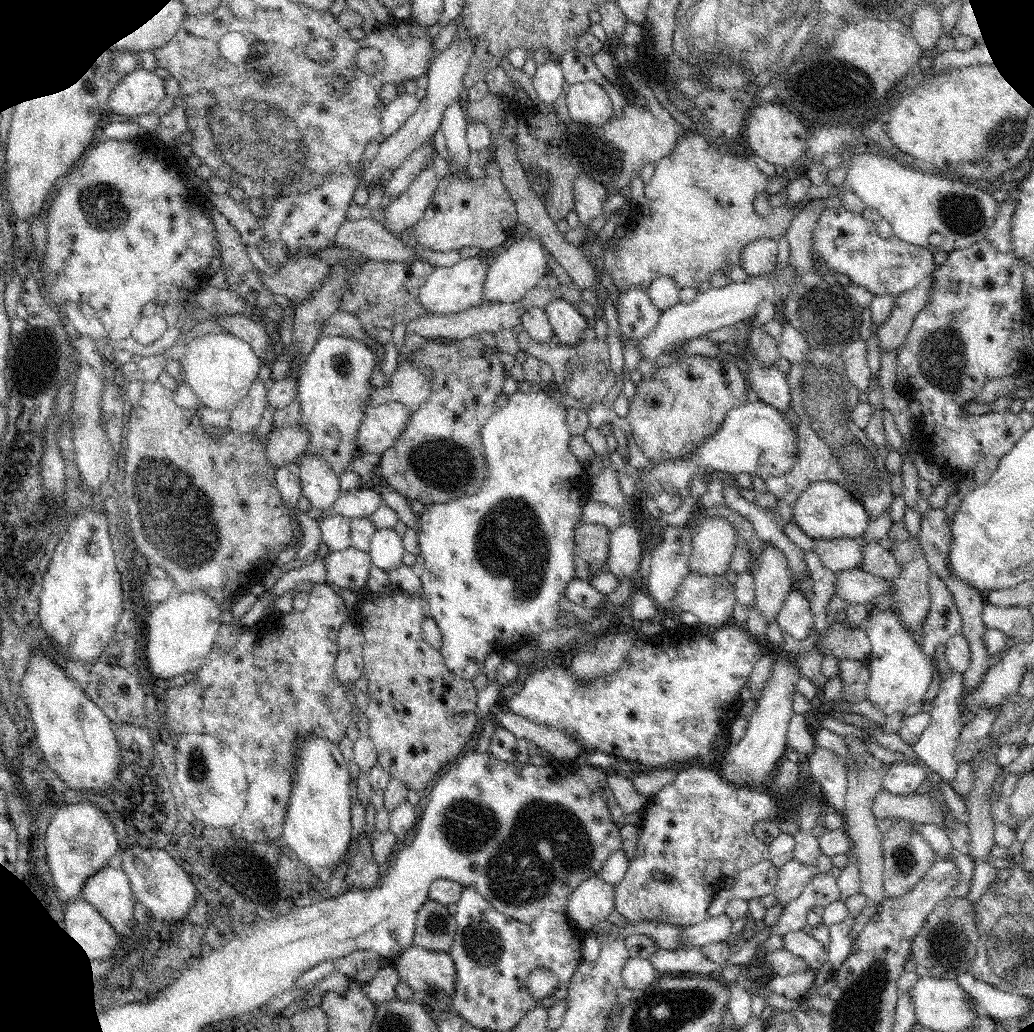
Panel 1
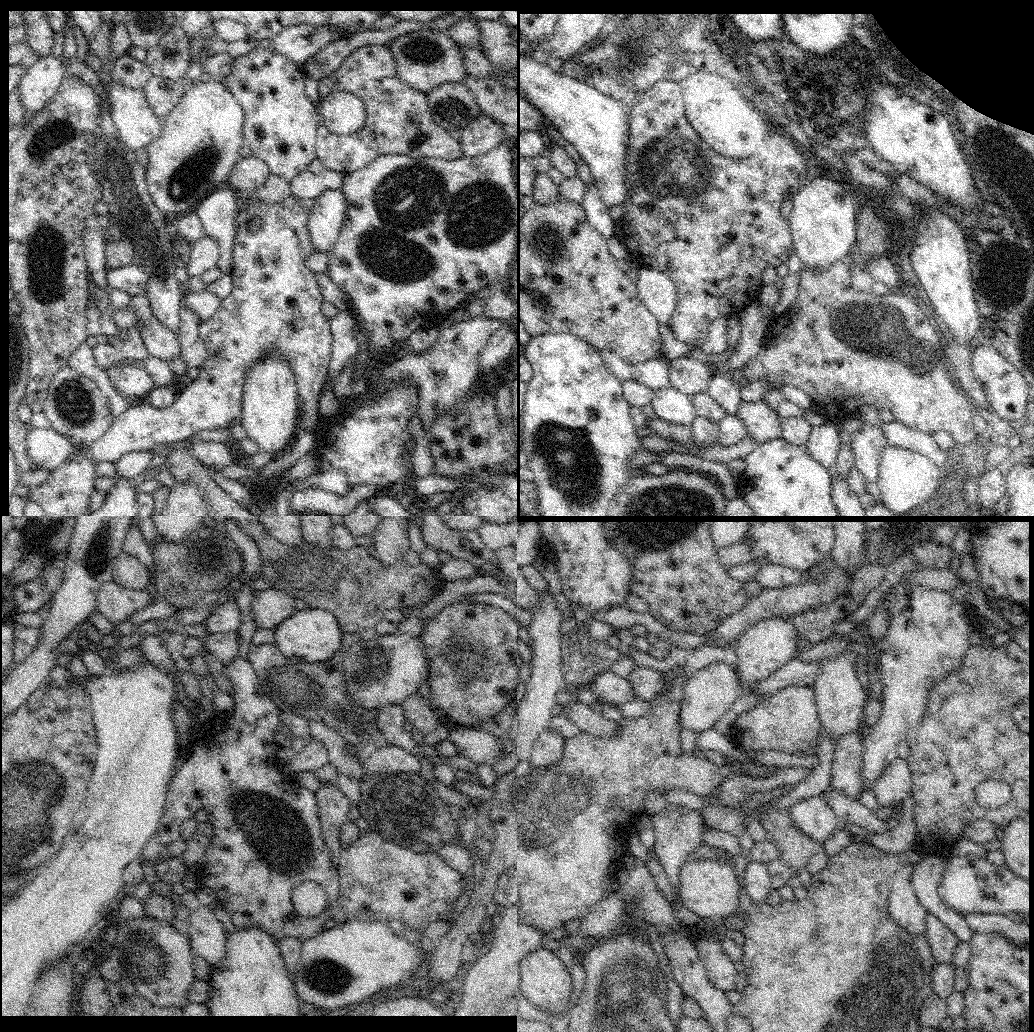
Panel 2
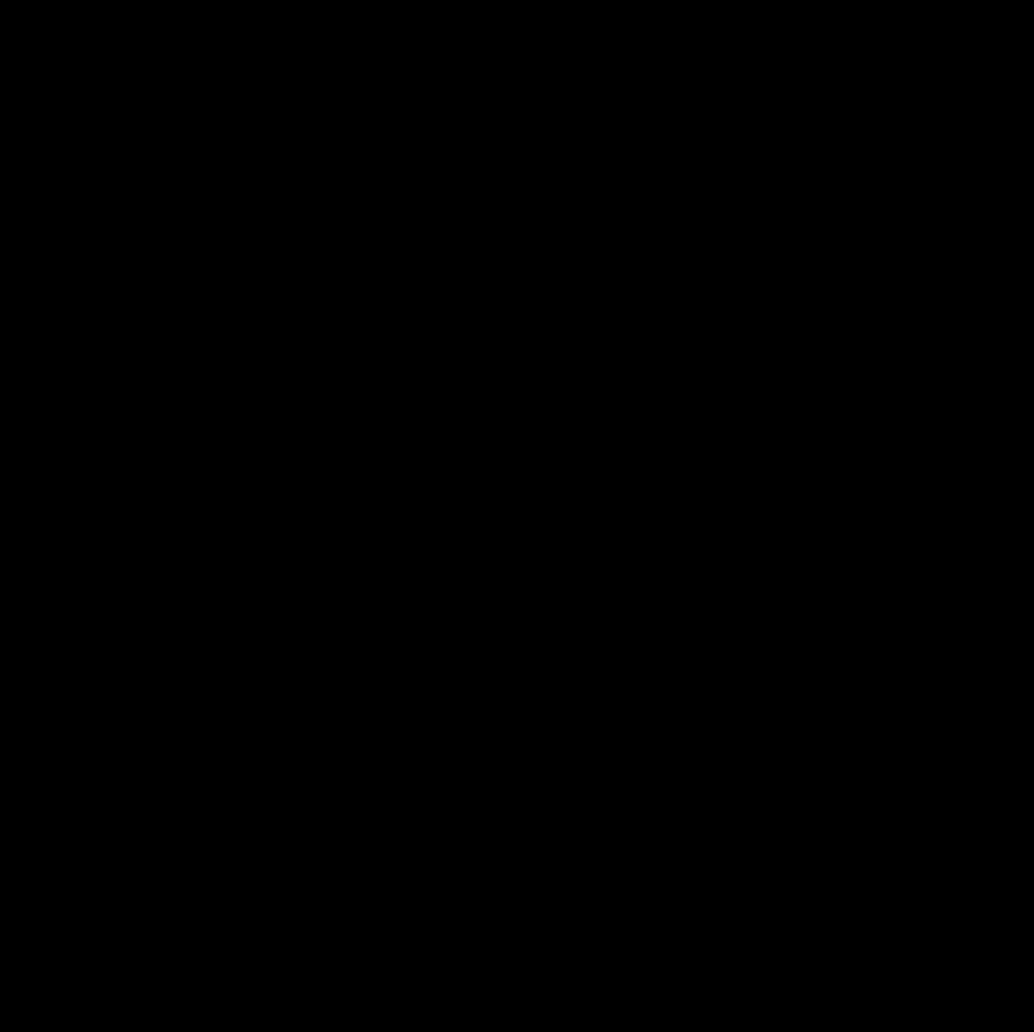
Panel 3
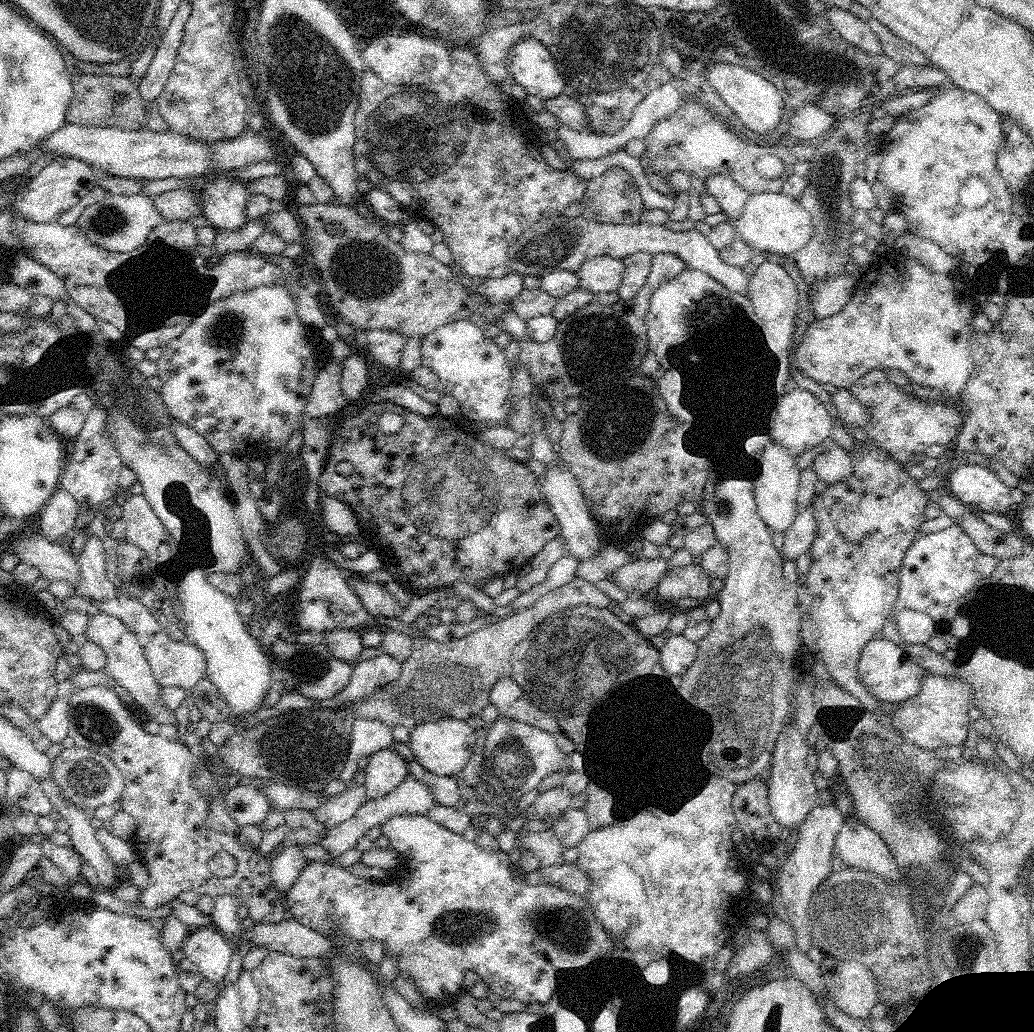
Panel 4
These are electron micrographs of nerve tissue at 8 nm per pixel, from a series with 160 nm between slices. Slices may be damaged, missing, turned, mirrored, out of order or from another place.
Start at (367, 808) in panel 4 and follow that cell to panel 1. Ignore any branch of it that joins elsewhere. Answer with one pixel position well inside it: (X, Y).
(822, 398)

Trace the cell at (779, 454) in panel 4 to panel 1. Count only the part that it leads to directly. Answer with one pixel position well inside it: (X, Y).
(521, 266)

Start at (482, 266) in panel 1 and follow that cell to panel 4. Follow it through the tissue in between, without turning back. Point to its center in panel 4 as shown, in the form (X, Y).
(801, 421)

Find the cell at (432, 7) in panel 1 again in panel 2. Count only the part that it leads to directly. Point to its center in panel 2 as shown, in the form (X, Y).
(928, 875)

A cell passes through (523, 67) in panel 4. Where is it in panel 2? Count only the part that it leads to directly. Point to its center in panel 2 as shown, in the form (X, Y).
(822, 222)

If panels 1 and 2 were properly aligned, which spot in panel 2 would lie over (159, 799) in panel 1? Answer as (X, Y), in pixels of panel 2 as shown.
(760, 76)

